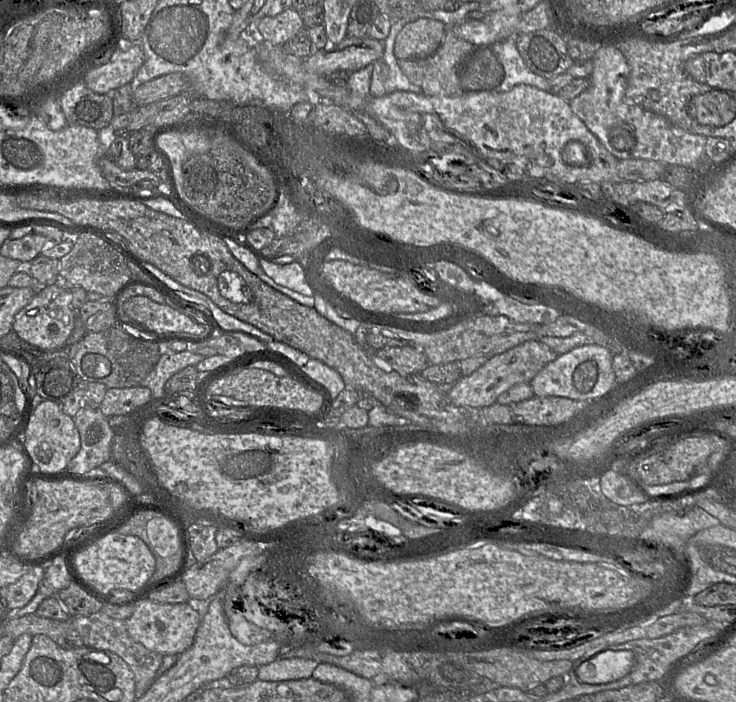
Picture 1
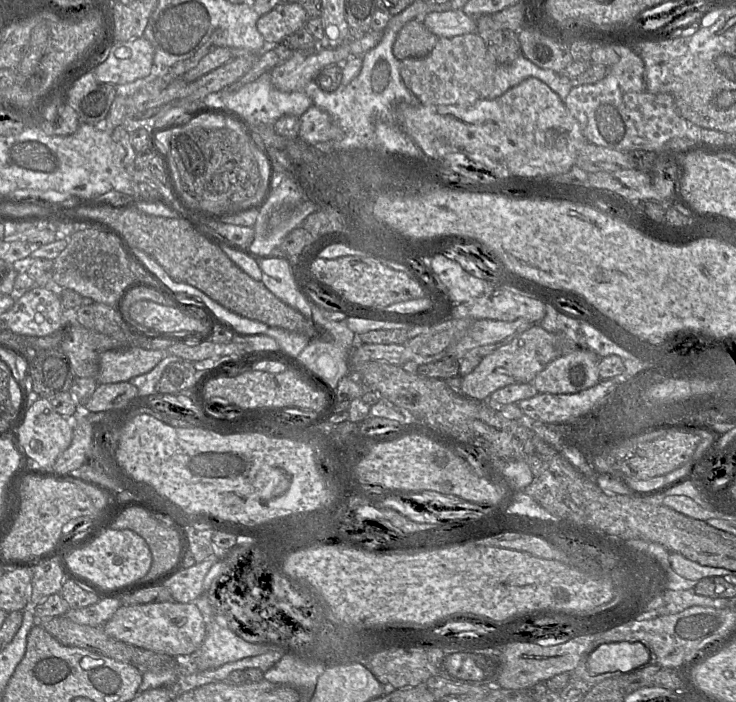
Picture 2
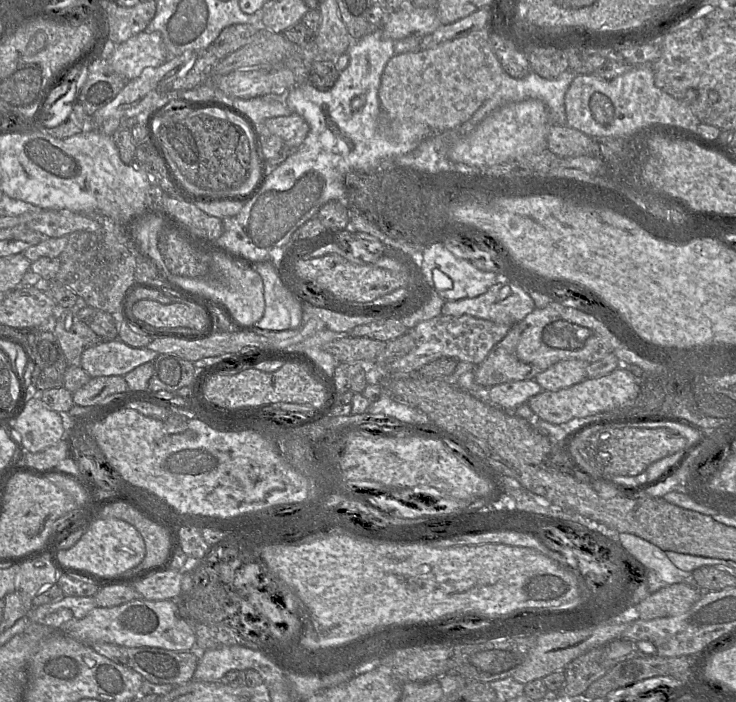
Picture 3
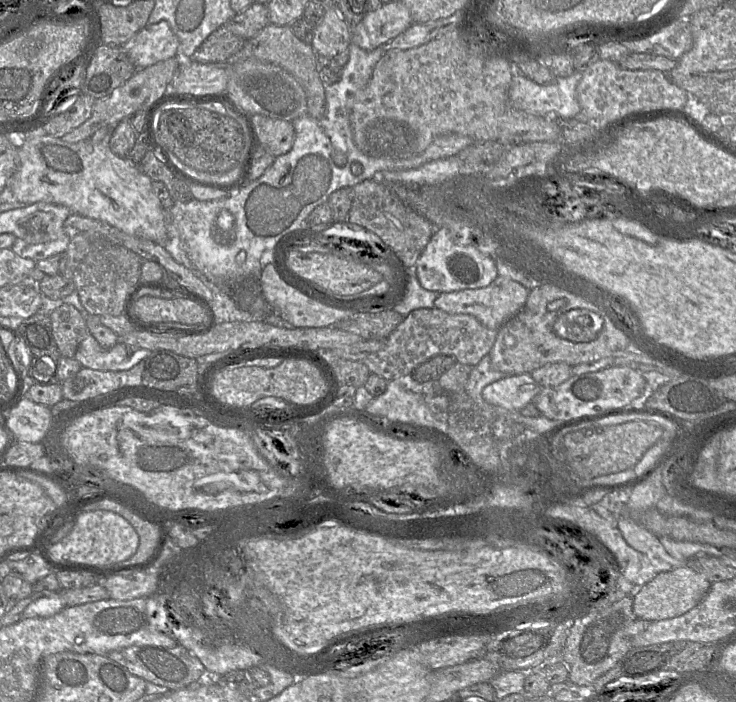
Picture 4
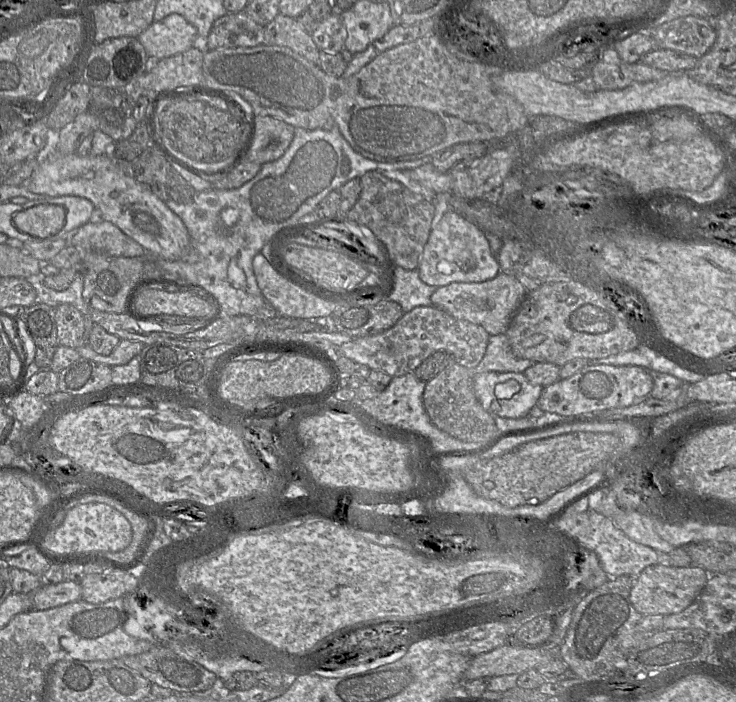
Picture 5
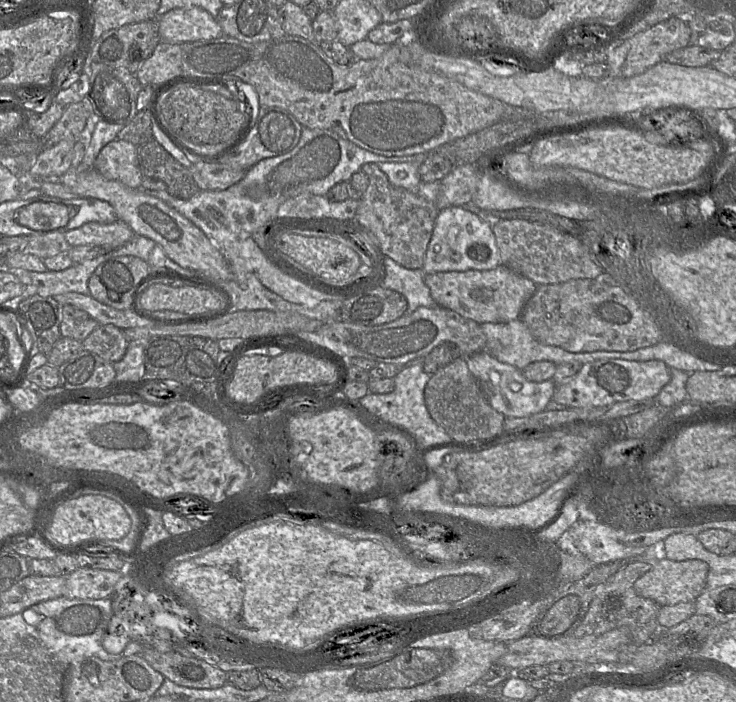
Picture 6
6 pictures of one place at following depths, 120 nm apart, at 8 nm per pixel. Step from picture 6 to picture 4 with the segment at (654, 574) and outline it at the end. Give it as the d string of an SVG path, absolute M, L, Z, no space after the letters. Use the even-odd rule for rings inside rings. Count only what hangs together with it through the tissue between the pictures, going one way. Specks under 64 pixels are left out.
M674 568L661 572L644 584L633 598L633 611L637 619L649 622L681 616L694 608L707 594L711 583L705 574L690 568Z

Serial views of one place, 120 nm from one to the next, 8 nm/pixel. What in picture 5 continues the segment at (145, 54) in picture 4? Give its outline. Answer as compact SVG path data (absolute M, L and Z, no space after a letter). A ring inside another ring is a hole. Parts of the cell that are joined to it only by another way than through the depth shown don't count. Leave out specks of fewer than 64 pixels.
M173 13L160 21L153 21L147 29L140 33L137 39L152 61L158 61L182 53L193 47L196 37L196 27L180 14Z

